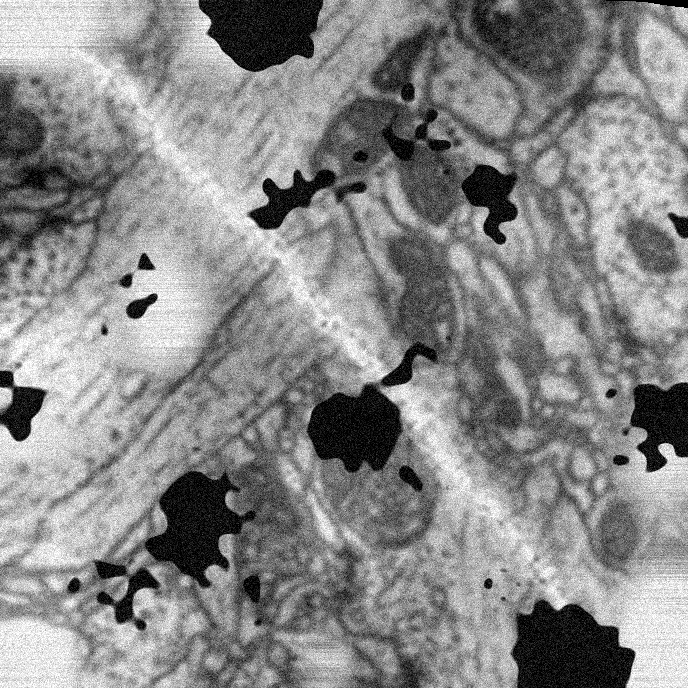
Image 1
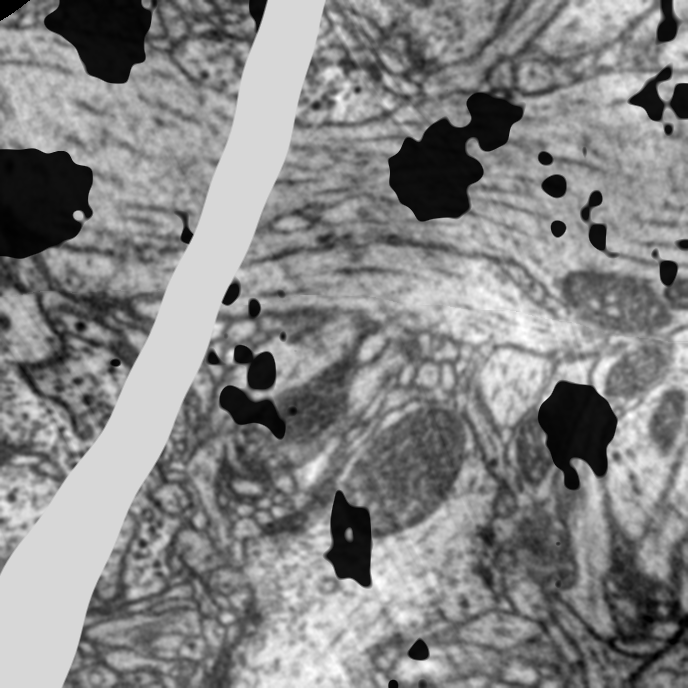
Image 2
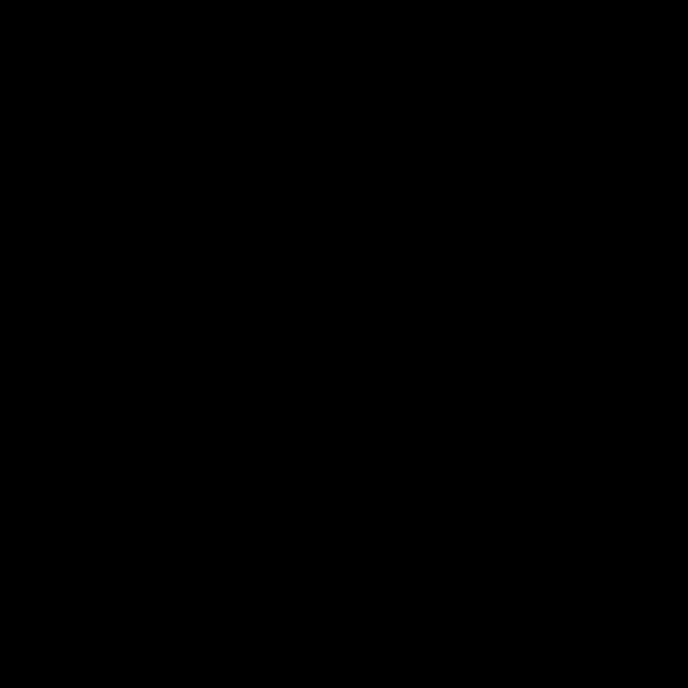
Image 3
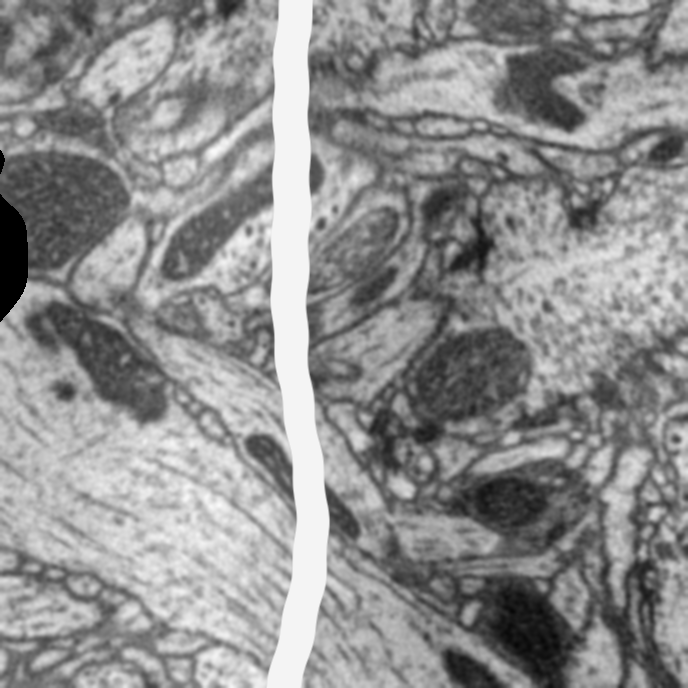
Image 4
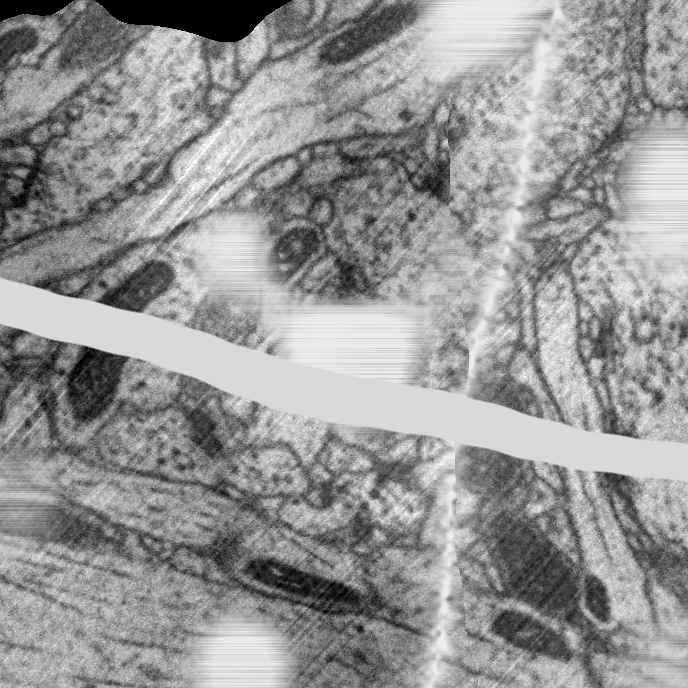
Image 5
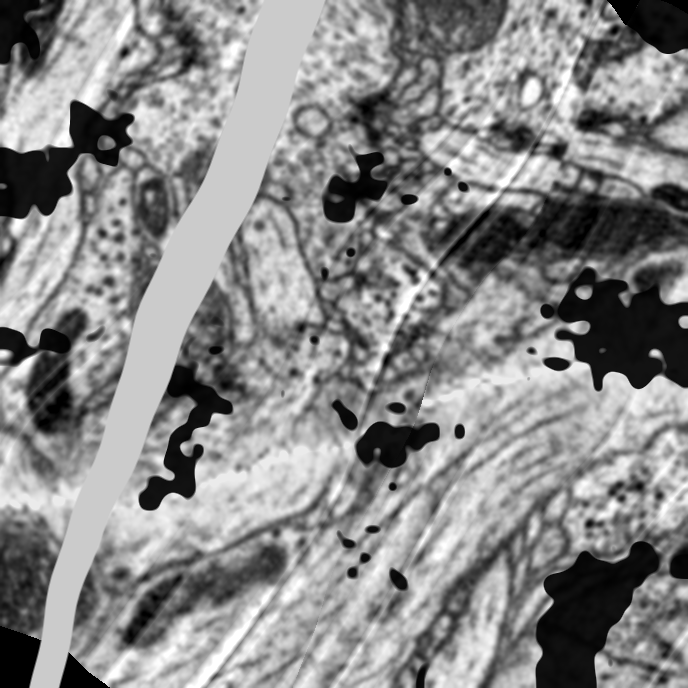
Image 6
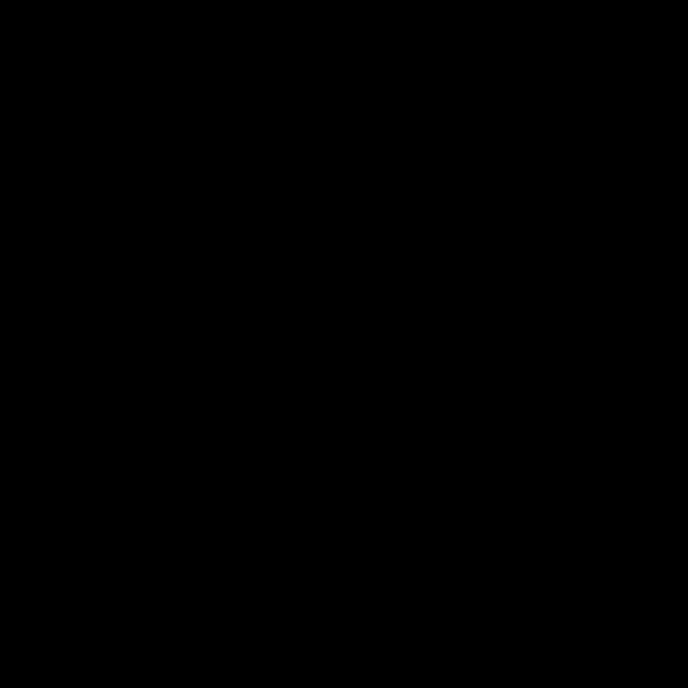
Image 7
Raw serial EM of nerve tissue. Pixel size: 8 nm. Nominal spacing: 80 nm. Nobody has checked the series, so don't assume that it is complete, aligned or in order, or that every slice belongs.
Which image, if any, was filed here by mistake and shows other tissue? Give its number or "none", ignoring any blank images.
none

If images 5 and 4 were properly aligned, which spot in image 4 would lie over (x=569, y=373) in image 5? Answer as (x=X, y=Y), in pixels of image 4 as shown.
(x=627, y=505)

